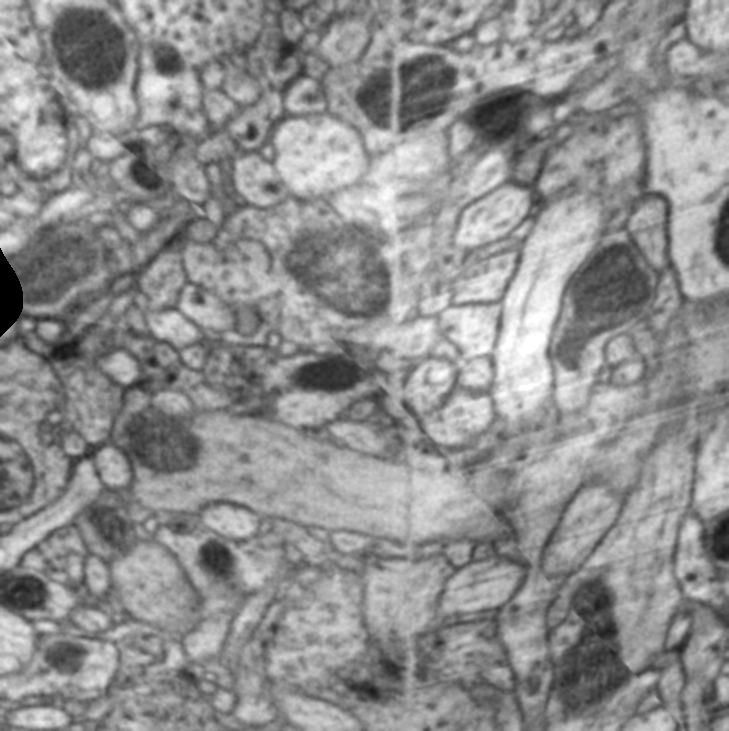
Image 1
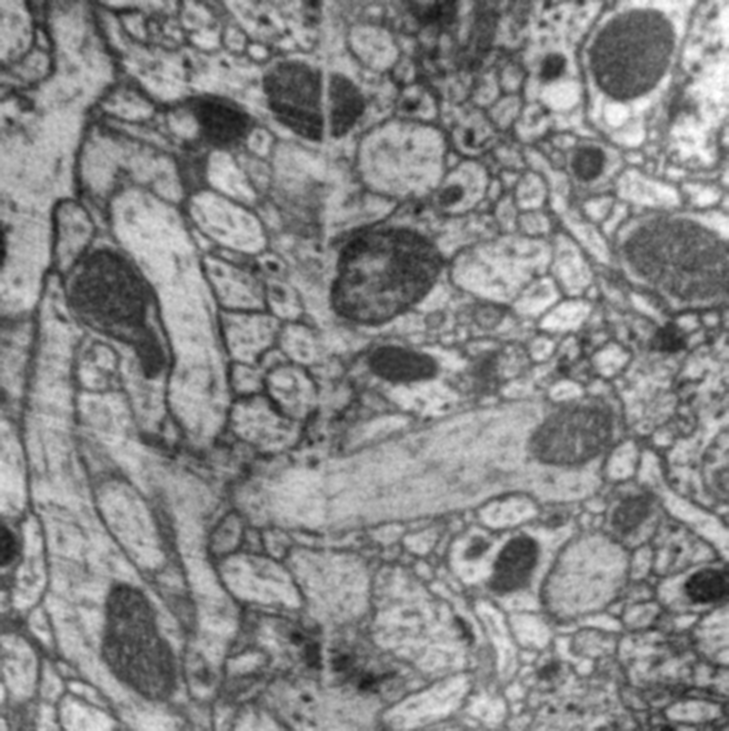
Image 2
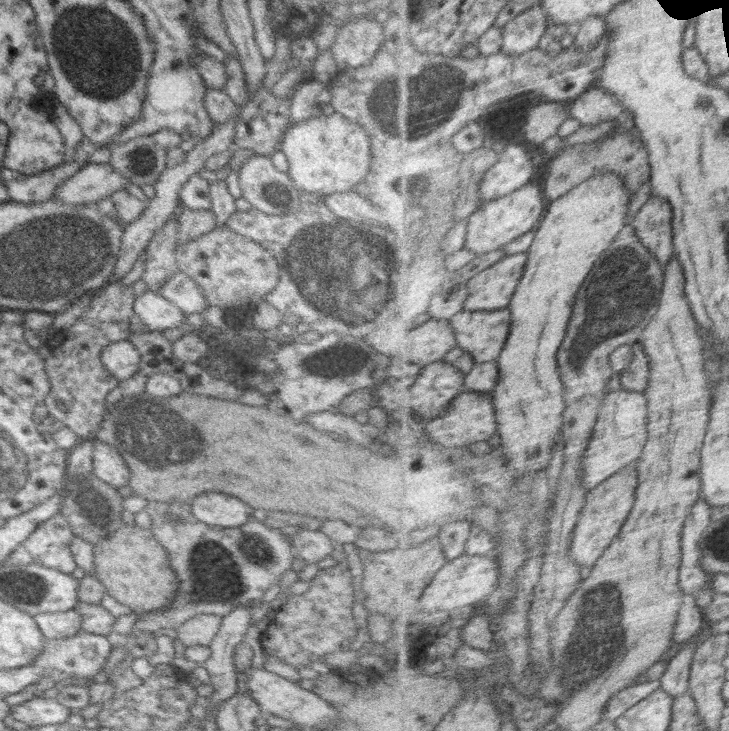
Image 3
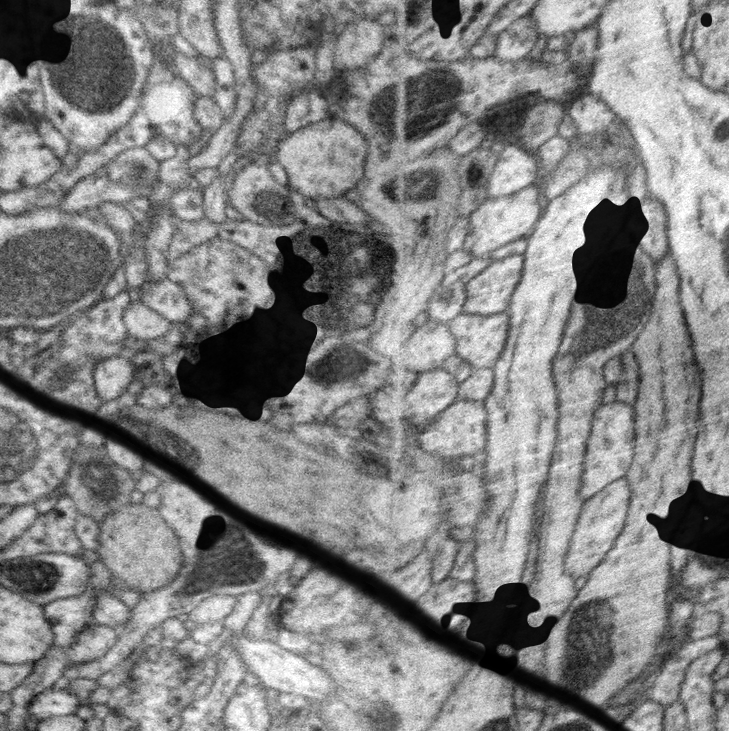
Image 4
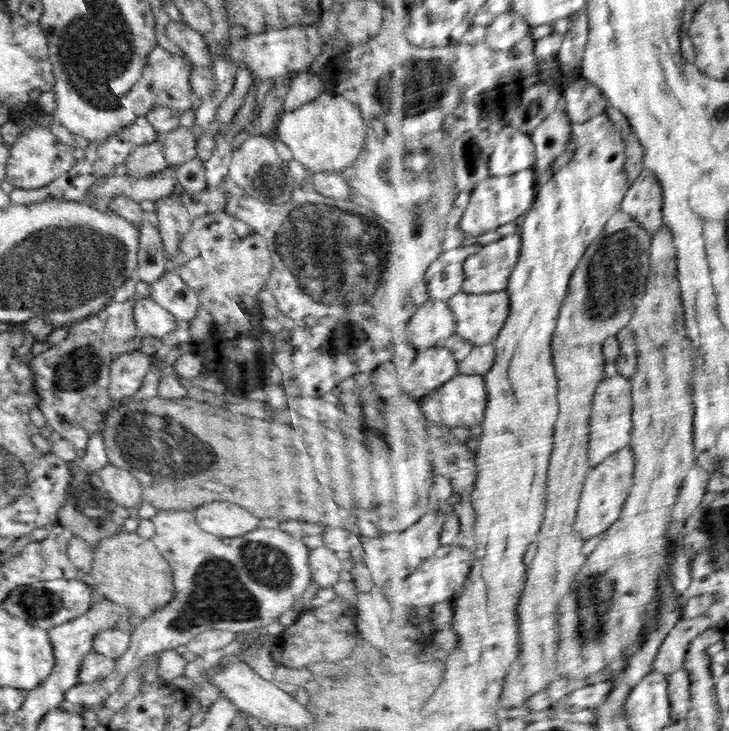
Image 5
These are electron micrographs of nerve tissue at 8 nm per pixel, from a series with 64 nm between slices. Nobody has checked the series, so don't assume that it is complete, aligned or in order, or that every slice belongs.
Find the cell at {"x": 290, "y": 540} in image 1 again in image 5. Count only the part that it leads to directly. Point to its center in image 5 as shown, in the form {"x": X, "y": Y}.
{"x": 325, "y": 566}

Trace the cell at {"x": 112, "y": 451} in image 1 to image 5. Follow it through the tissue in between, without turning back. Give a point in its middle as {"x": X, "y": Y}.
{"x": 120, "y": 484}

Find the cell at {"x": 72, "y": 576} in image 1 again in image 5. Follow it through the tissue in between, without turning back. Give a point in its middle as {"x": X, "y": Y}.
{"x": 45, "y": 560}

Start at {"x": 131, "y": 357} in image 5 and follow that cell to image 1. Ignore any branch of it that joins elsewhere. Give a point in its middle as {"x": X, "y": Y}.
{"x": 120, "y": 368}

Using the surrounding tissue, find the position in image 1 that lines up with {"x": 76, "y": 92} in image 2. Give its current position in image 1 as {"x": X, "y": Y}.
{"x": 644, "y": 84}

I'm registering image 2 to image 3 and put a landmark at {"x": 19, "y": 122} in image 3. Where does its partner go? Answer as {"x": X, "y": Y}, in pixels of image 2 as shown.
{"x": 709, "y": 122}

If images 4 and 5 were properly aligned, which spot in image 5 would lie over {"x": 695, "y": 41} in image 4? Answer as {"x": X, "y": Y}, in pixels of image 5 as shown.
{"x": 691, "y": 24}

